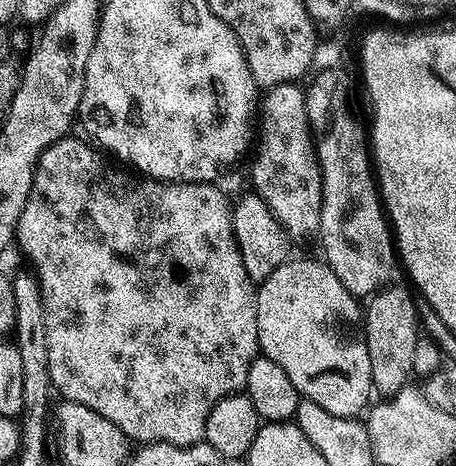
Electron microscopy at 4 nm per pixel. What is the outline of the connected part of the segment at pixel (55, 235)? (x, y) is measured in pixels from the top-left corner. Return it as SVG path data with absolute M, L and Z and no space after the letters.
M74 137L57 139L38 155L30 198L23 204L16 225L16 246L18 242L23 256L30 261L29 269L37 279L42 293L51 387L57 393L59 390L65 401L84 404L84 408L100 412L104 420L112 420L112 424L116 424L116 428L120 428L120 432L124 432L131 443L199 445L206 436L208 412L212 412L212 408L216 408L216 404L224 396L245 391L248 368L260 354L254 303L256 286L244 268L242 253L234 235L231 199L226 199L225 192L217 190L219 187L209 182L164 182L127 172L113 161L105 162L101 158L103 155L89 141L81 142Z

